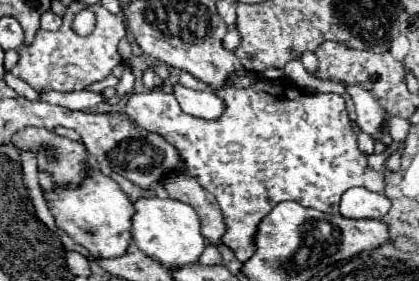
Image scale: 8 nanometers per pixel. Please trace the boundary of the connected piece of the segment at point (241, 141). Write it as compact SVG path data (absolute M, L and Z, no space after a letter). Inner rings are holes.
M248 71L248 75L254 79L254 81L252 81L252 87L236 87L236 85L232 83L232 79L230 79L228 85L224 85L224 87L218 89L218 97L224 101L224 113L222 113L218 119L210 119L210 121L208 121L208 119L198 119L198 117L186 115L186 113L180 109L180 105L176 103L176 97L174 97L172 93L162 93L162 91L158 91L158 89L148 91L148 93L134 93L134 95L130 95L128 101L126 101L126 107L124 107L124 113L126 113L132 121L136 121L142 129L146 129L146 131L150 131L150 133L158 133L158 135L162 135L170 145L174 145L176 151L180 153L180 159L184 161L186 173L188 173L190 177L194 177L204 189L208 189L208 191L218 199L218 205L220 205L220 209L222 209L224 223L226 223L226 233L222 235L220 243L226 245L226 247L230 247L232 253L236 255L236 259L240 259L240 261L246 261L246 259L252 257L252 253L254 253L254 235L256 235L258 223L262 221L264 215L268 215L268 213L272 211L274 205L278 205L278 203L282 203L282 201L296 201L296 203L300 203L300 205L304 205L304 207L314 207L314 209L318 209L318 211L322 211L322 213L338 213L340 197L342 197L342 193L348 191L350 187L366 187L368 191L376 191L376 193L382 193L382 191L384 191L384 175L382 175L380 171L372 171L372 169L368 167L368 163L366 163L366 155L358 149L356 133L354 133L352 125L350 125L348 111L346 111L346 101L344 101L342 95L338 95L338 93L304 93L304 91L300 91L300 87L296 87L292 81L288 81L288 79L284 79L284 77L282 77L282 79L266 79L266 77L260 77L260 75L254 73L254 71ZM272 89L276 89L276 91L286 91L286 93L274 95L274 93L270 93Z

